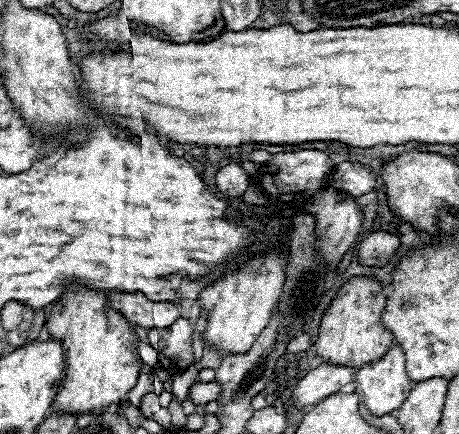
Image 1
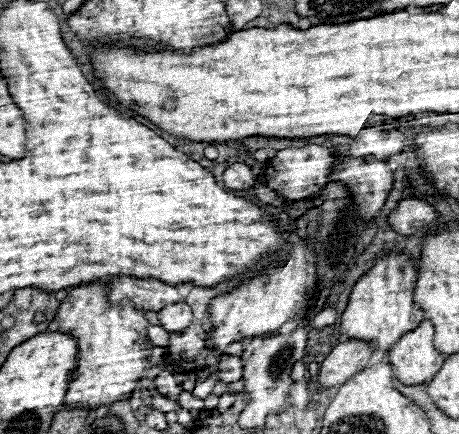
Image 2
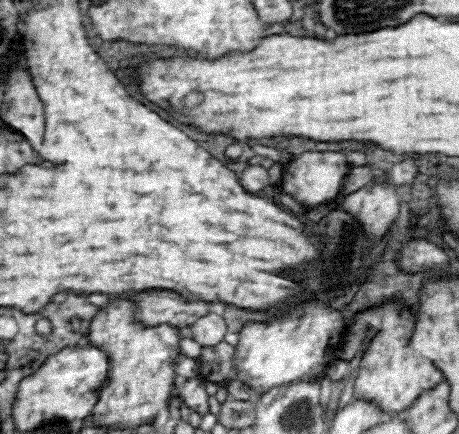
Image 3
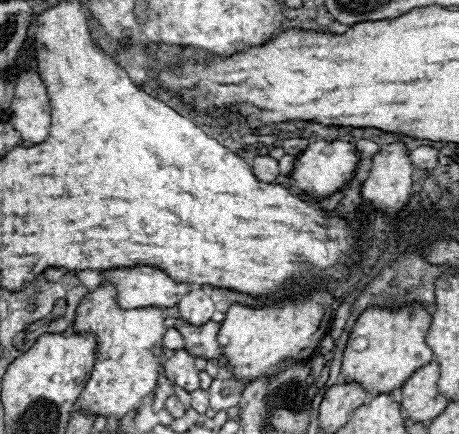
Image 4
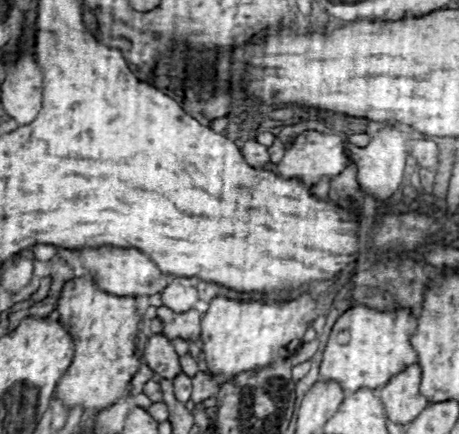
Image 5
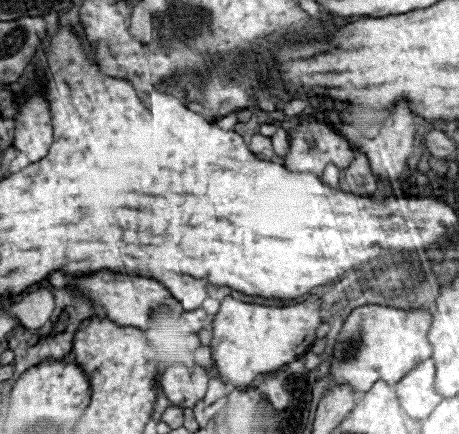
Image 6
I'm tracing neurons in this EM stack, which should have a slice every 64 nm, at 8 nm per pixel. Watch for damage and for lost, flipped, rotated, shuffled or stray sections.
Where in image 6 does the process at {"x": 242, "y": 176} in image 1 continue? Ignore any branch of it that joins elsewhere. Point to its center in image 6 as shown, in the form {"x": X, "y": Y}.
{"x": 261, "y": 146}

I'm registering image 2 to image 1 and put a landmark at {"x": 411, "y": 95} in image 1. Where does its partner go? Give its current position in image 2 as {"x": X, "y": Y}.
{"x": 429, "y": 61}

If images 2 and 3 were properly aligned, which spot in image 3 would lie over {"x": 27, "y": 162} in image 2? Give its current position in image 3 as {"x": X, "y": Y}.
{"x": 71, "y": 169}

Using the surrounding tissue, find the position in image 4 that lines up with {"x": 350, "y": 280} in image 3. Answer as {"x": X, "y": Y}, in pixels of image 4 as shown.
{"x": 363, "y": 270}

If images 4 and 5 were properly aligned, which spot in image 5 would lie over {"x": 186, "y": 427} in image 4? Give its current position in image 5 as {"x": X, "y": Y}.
{"x": 166, "y": 413}

